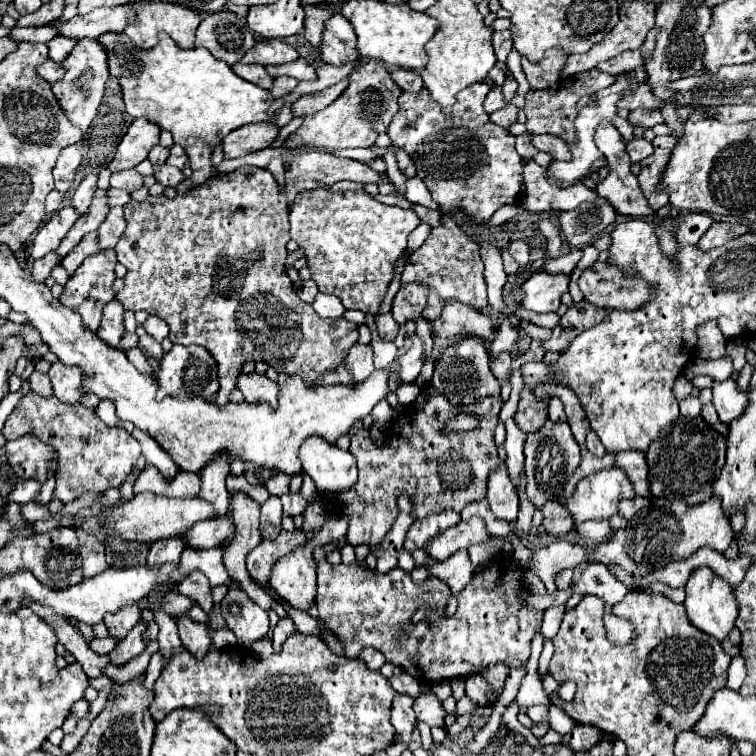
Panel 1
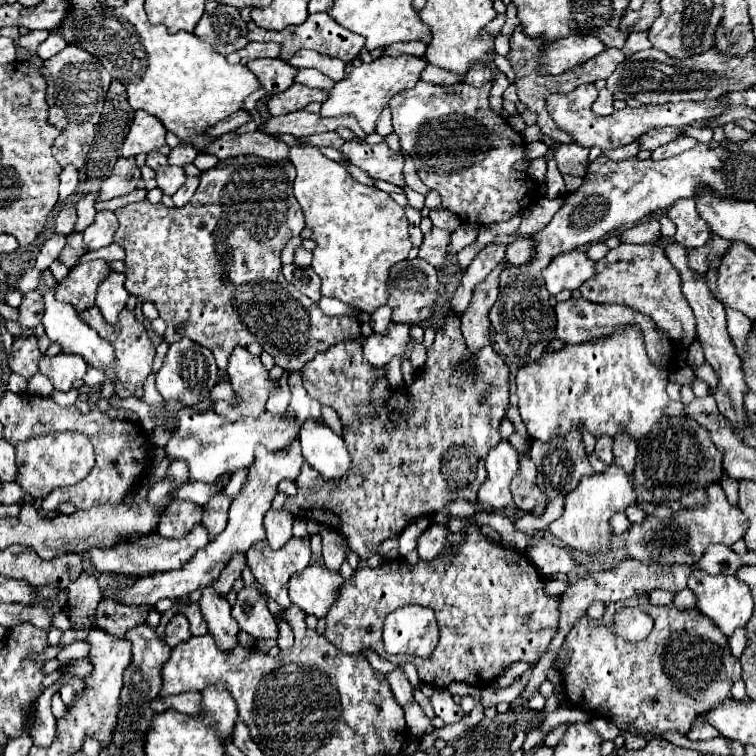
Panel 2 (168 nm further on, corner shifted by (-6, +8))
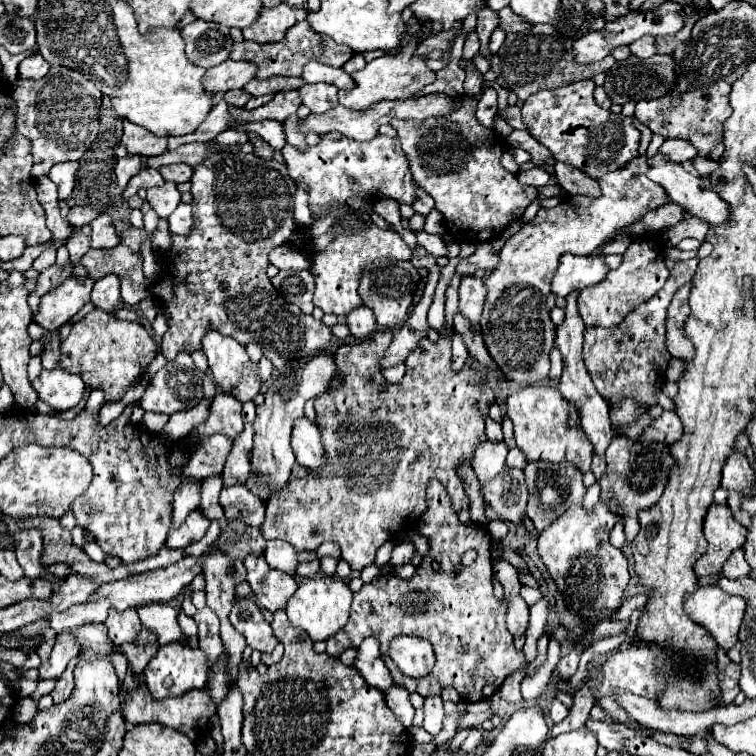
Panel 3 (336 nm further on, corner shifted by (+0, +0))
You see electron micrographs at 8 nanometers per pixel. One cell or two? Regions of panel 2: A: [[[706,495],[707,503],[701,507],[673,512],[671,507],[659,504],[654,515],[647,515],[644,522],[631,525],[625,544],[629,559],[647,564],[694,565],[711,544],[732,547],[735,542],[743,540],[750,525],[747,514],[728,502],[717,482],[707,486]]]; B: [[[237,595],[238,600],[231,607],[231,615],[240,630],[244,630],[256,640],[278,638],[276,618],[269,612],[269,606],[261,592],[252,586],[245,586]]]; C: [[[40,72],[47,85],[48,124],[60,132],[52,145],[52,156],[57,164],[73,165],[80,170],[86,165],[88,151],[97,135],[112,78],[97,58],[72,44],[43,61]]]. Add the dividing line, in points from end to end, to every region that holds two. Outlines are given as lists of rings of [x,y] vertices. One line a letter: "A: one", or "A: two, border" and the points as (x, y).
A: one
B: one
C: one

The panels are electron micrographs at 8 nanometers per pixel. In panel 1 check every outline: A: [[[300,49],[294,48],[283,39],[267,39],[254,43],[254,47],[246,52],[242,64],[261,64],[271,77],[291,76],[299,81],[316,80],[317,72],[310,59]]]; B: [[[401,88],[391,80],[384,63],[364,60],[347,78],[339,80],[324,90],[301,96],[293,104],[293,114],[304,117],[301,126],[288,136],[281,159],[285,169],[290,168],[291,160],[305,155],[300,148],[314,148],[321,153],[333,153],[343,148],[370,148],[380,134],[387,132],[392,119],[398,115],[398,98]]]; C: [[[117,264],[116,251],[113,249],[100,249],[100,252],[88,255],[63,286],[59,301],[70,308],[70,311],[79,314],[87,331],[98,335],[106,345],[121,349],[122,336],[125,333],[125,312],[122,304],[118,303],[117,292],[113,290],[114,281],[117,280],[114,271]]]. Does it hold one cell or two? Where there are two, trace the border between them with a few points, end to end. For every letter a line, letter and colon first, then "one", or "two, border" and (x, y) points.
A: two, border (302, 55), (292, 61), (267, 64), (265, 66)
B: two, border (348, 77), (345, 89), (335, 99), (325, 107), (303, 116)
C: two, border (116, 299), (113, 299), (103, 308), (102, 319), (95, 333)

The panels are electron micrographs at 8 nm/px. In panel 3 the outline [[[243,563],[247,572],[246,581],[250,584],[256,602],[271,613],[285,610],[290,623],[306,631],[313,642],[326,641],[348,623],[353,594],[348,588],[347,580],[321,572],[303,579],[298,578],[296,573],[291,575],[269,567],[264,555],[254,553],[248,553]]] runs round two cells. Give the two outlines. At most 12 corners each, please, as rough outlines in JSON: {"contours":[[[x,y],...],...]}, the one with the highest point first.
{"contours":[[[264,555],[243,560],[256,602],[285,610],[298,576],[269,567]],[[298,578],[287,618],[313,642],[348,623],[347,580]]]}

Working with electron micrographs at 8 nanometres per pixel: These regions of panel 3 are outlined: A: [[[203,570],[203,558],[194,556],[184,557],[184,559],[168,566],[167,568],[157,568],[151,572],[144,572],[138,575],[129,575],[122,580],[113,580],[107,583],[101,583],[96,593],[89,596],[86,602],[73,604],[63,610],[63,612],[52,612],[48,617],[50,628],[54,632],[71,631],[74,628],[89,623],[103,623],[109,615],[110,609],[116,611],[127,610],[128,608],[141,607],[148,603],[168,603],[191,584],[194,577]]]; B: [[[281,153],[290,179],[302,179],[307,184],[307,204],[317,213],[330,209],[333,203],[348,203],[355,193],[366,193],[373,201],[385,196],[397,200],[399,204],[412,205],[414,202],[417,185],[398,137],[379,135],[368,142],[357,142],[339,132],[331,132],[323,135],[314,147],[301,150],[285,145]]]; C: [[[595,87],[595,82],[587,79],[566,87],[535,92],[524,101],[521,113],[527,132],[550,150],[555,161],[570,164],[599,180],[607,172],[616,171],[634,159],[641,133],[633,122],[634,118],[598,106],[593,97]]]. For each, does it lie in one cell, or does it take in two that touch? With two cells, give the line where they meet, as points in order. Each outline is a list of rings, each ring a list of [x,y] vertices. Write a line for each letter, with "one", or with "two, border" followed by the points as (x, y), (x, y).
A: one
B: one
C: one

